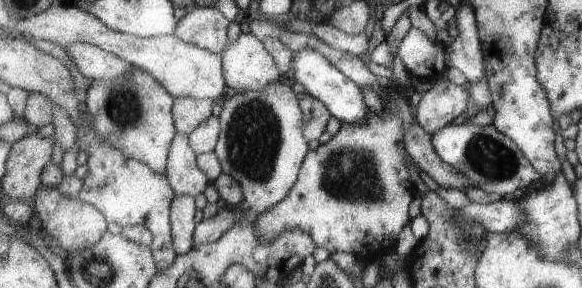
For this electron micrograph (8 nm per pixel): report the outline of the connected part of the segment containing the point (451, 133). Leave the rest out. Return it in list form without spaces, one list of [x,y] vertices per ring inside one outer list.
[[[461,123],[449,124],[431,135],[436,152],[450,166],[466,173],[478,186],[487,193],[494,192],[502,198],[515,198],[520,191],[541,180],[540,174],[523,153],[515,140],[501,133],[493,123],[486,126]]]

